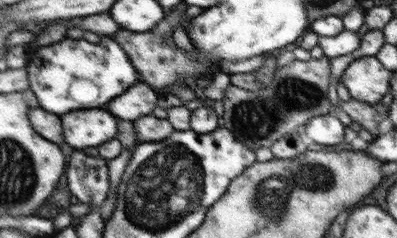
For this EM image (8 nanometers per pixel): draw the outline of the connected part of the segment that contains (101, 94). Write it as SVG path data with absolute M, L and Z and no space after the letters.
M102 36L98 44L85 39L67 37L49 46L36 48L25 66L29 88L38 98L40 108L52 114L66 114L80 108L100 108L112 98L123 95L129 88L141 83L139 72L130 57L113 36Z

